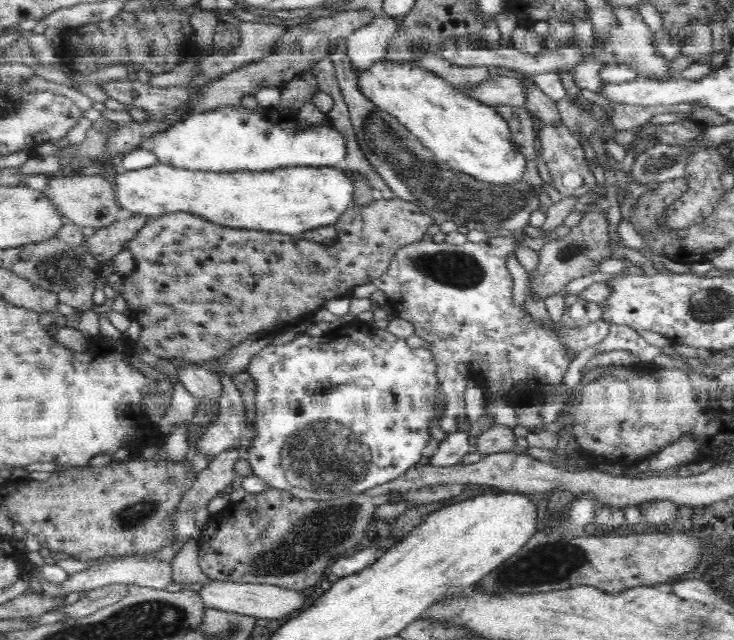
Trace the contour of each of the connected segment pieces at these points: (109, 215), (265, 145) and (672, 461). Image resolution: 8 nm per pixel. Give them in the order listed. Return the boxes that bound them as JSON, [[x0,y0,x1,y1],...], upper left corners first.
[[43,176,120,228],[139,105,346,171],[648,436,696,476]]

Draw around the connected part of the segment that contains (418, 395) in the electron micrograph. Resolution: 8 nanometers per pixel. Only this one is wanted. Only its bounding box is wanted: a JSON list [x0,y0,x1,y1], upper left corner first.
[246,319,442,501]

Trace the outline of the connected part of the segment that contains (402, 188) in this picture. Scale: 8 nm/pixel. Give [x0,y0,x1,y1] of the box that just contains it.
[325,44,540,235]

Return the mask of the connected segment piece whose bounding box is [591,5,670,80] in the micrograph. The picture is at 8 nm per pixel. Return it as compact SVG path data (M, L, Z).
M618 5L610 7L616 17L615 27L601 45L596 45L594 42L594 46L591 48L591 58L598 62L604 62L606 65L608 65L608 62L617 60L619 64L633 68L640 78L668 79L670 77L670 61L658 55L654 41L652 41L652 31L648 25L644 24L642 15L636 9L618 7Z

